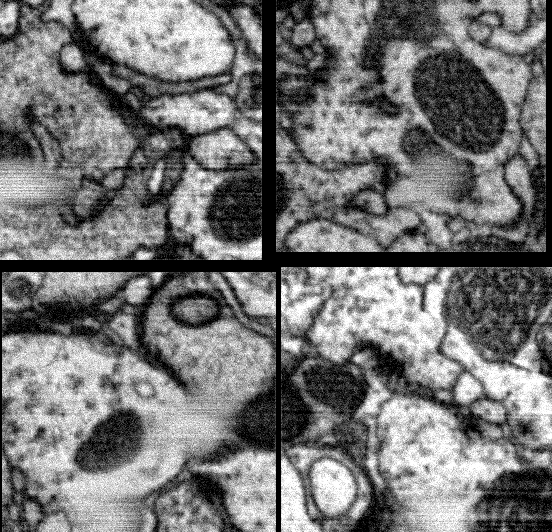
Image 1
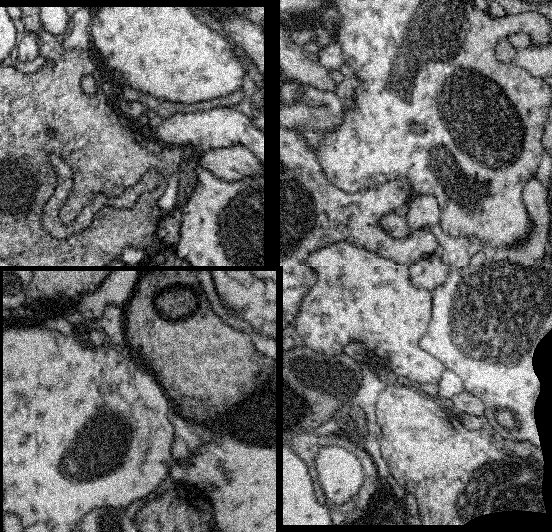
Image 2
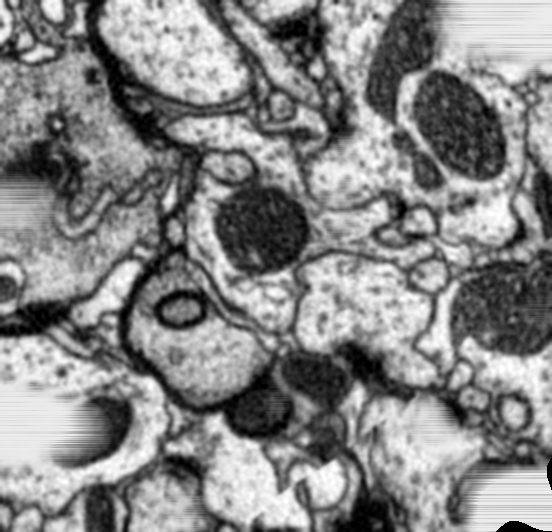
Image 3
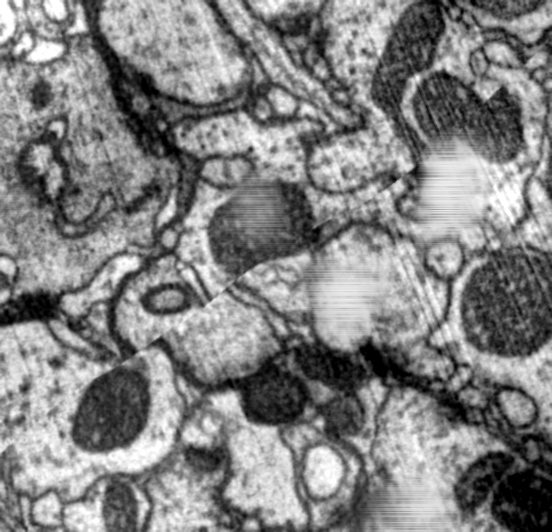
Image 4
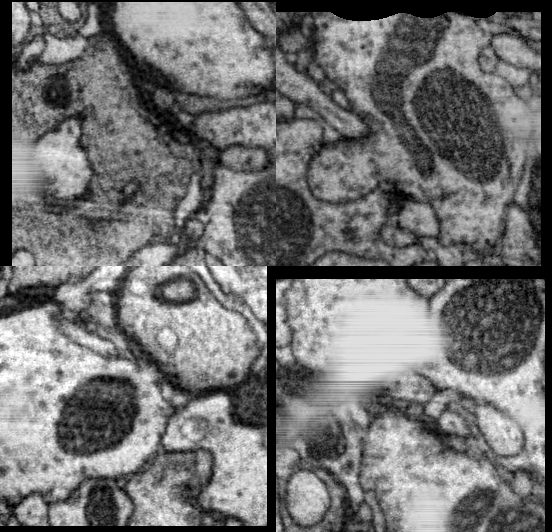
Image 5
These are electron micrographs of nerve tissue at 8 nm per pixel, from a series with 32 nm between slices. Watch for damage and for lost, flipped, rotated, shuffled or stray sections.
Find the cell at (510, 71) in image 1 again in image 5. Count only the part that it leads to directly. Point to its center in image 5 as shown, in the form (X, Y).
(448, 134)

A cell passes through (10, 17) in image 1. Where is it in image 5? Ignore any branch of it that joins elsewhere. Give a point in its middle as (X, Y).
(30, 53)

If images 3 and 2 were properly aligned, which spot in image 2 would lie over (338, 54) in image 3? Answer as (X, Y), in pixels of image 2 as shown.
(357, 46)

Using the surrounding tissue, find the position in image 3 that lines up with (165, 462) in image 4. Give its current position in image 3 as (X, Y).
(144, 469)

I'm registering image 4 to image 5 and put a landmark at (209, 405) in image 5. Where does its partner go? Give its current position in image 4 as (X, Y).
(224, 396)

